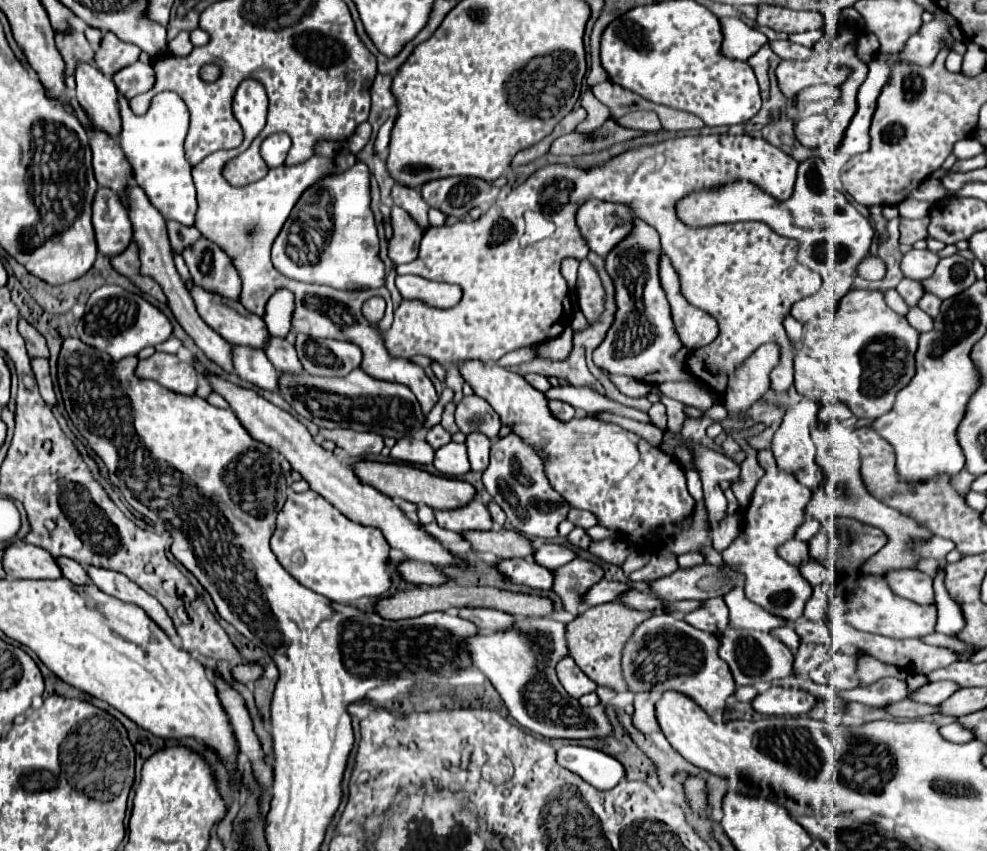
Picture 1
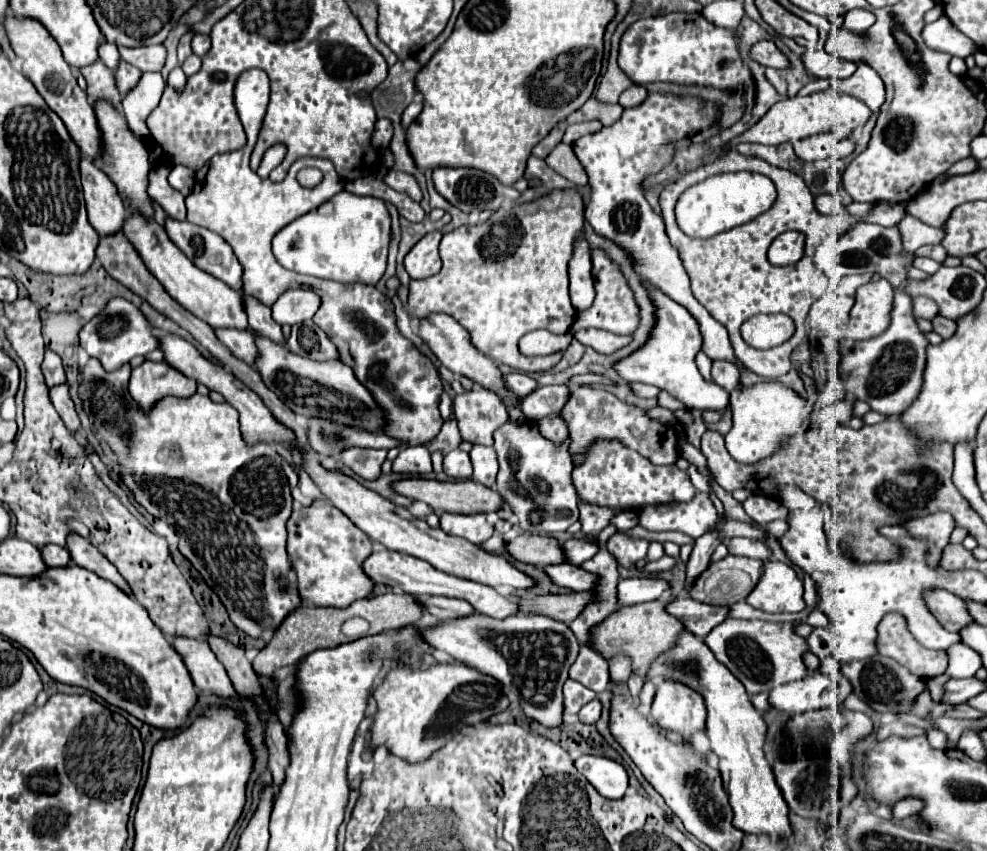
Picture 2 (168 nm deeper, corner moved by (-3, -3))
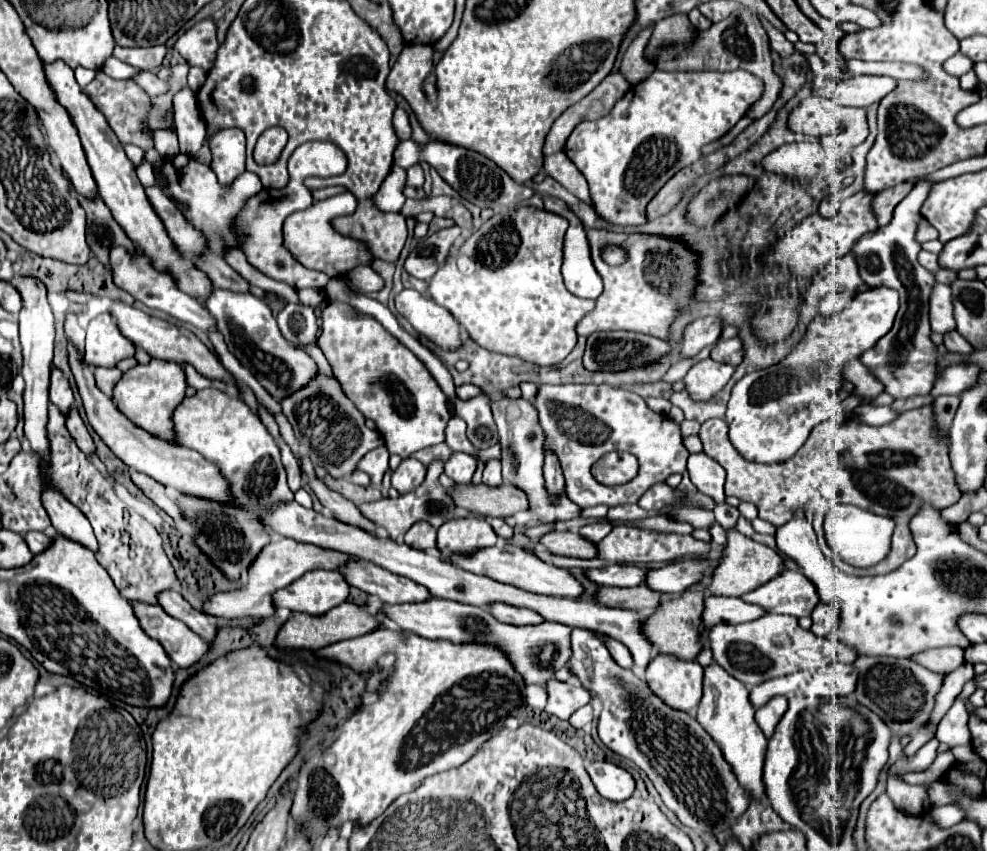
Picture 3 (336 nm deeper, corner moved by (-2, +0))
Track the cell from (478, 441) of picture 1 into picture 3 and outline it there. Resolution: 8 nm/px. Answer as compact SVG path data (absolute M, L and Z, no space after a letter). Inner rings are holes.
M489 459L489 461L485 463L483 483L485 483L485 485L493 485L493 487L497 487L497 485L503 483L503 481L501 481L501 463L499 463L499 459Z

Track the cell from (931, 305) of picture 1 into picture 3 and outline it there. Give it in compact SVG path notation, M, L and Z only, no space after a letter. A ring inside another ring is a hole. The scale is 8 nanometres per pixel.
M955 329L953 331L947 331L943 335L943 343L949 351L957 351L957 353L967 353L971 351L971 345L967 343L967 339L963 335L959 335Z

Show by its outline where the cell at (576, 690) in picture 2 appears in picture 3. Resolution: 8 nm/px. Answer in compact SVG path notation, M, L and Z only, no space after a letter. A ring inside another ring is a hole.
M553 679L547 683L547 693L549 693L549 703L545 711L549 715L557 715L559 719L569 719L573 711L589 703L589 693L577 685L577 683L563 683Z

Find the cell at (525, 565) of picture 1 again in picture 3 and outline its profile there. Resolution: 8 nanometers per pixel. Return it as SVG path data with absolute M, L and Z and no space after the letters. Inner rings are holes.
M607 565L601 569L587 569L585 575L597 585L611 585L611 587L637 587L643 583L643 575L647 569L635 565Z

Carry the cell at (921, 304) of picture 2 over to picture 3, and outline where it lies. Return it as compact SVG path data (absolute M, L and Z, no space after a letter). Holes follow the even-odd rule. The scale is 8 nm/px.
M935 283L929 297L929 321L931 329L937 333L951 331L955 327L953 315L951 315L951 289L945 283Z

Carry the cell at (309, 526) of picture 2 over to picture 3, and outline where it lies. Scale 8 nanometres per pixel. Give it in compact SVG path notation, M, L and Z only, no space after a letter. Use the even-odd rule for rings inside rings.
M315 569L307 571L285 589L279 589L275 593L275 607L323 615L339 603L347 601L349 589L351 585L343 577L343 573Z

